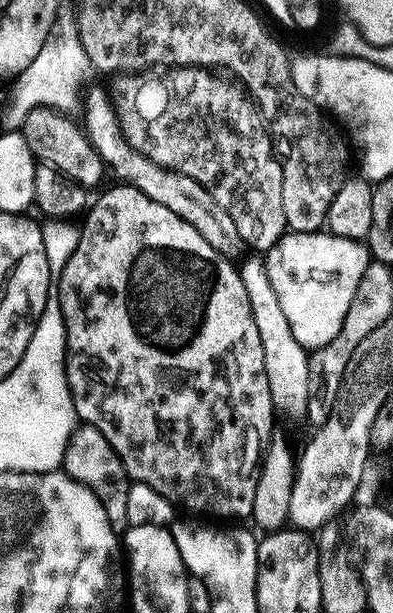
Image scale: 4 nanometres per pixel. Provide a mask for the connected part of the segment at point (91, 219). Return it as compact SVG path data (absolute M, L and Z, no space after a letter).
M117 183L114 186L114 189L107 190L94 205L92 202L88 206L87 212L83 217L85 222L80 222L79 225L81 231L79 247L75 247L73 254L65 260L61 278L55 283L55 292L61 304L63 323L65 324L65 374L67 375L69 390L73 396L75 411L78 418L84 424L93 425L99 431L103 431L107 443L111 443L111 447L115 447L115 451L127 471L130 482L146 485L147 487L155 487L155 491L159 491L159 495L163 495L163 499L167 499L174 507L181 508L182 505L183 508L190 509L193 512L190 514L193 515L201 515L197 513L210 513L213 517L252 518L257 471L261 468L261 458L275 432L275 426L273 426L275 410L271 403L271 387L267 387L267 371L263 367L263 343L259 343L259 327L255 327L255 315L251 315L251 303L247 299L247 287L243 283L239 269L233 266L236 264L219 251L215 251L215 247L211 247L211 243L207 243L207 239L203 239L203 235L199 235L199 231L195 231L195 227L191 227L191 223L187 223L182 217L175 215L175 211L167 211L167 207L163 207L163 203L155 203L155 199L147 199L147 195L143 195L143 191L139 191L134 185Z

